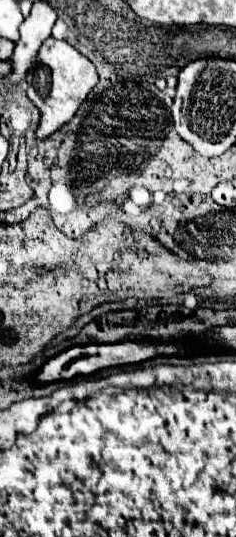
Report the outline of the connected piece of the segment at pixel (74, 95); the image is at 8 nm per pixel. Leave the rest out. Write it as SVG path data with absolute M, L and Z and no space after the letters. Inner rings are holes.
M47 38L39 50L33 68L27 74L27 84L29 84L27 96L33 102L33 106L39 110L39 126L35 130L35 138L47 140L53 132L65 126L75 116L75 112L79 110L79 106L83 104L83 100L95 88L97 82L99 76L91 60L87 60L71 44Z

